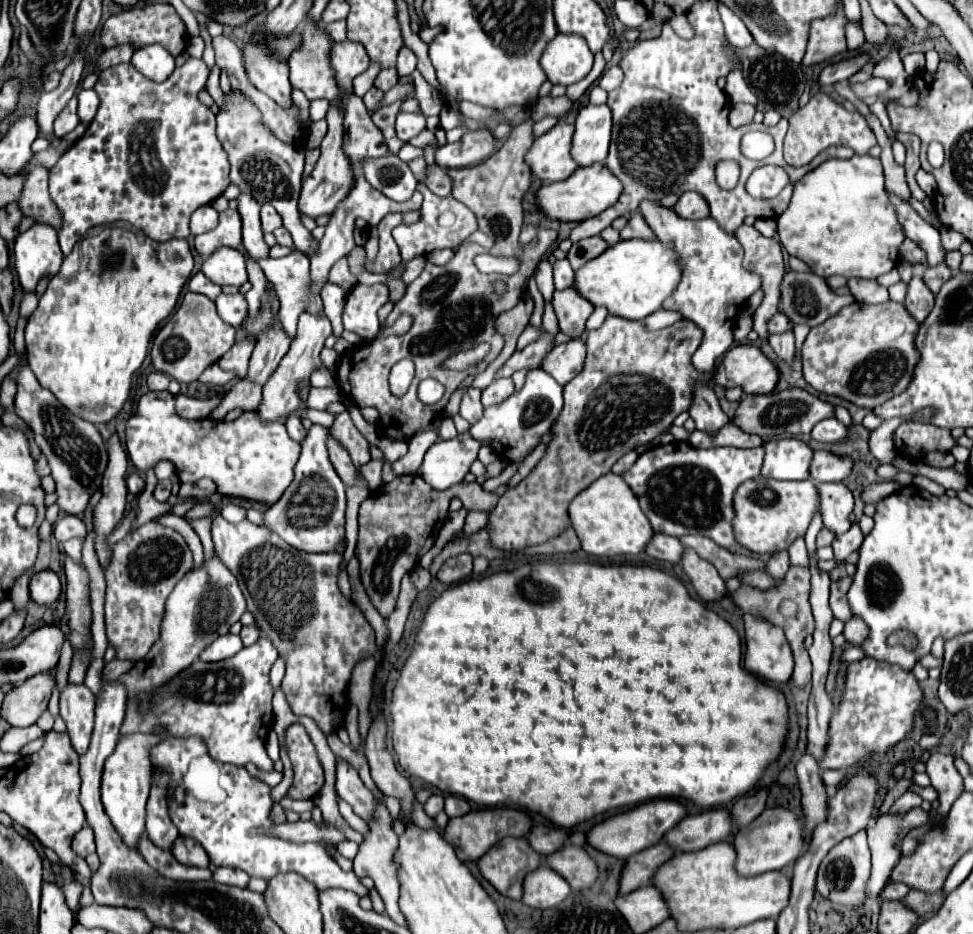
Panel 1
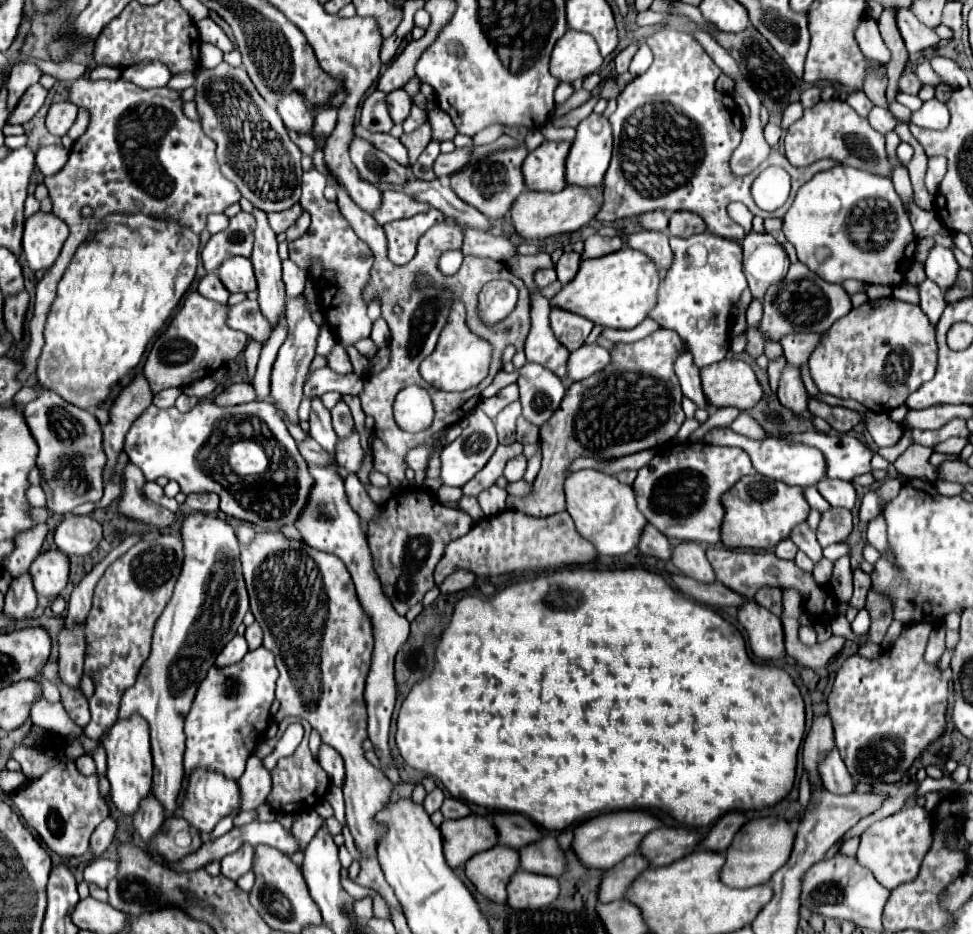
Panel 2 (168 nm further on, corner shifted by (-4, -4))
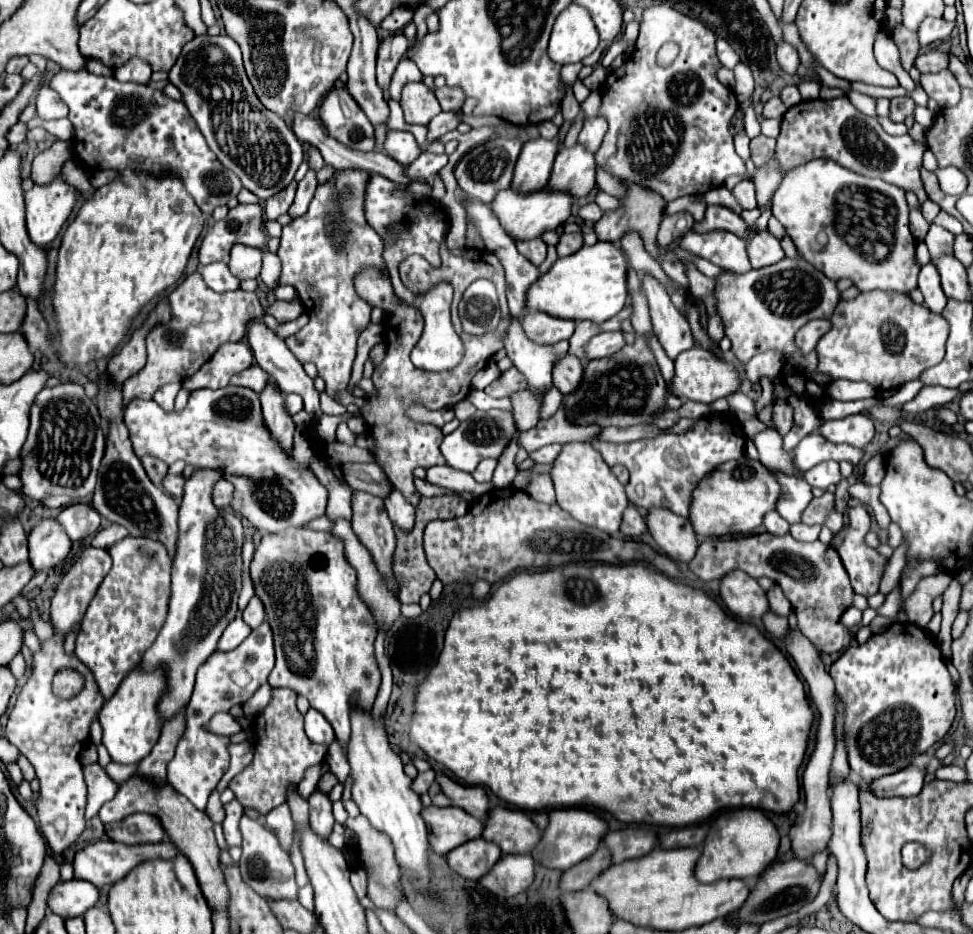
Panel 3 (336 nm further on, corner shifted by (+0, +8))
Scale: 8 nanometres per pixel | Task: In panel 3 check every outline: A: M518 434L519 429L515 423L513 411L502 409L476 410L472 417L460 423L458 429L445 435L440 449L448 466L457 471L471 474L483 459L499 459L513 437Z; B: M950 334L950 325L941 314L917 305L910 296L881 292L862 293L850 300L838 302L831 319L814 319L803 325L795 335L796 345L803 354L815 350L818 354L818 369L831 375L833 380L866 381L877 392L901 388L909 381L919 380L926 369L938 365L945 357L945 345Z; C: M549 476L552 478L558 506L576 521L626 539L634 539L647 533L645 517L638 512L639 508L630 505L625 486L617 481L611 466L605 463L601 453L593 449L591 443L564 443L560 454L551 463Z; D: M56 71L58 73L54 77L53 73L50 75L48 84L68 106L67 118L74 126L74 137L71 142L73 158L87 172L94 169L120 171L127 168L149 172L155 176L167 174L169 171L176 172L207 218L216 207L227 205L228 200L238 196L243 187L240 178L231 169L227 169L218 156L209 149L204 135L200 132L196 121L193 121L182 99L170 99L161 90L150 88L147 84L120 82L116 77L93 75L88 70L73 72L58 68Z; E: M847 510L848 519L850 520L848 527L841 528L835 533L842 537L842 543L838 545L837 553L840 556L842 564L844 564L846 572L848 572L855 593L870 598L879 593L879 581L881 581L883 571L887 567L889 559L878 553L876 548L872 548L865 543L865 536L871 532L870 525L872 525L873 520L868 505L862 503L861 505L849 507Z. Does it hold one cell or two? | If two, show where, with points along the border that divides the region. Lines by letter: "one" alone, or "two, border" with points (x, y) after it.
A: one
B: two, border (829, 319), (831, 328), (816, 343), (815, 349)
C: two, border (630, 505), (621, 515), (619, 534)
D: one
E: one

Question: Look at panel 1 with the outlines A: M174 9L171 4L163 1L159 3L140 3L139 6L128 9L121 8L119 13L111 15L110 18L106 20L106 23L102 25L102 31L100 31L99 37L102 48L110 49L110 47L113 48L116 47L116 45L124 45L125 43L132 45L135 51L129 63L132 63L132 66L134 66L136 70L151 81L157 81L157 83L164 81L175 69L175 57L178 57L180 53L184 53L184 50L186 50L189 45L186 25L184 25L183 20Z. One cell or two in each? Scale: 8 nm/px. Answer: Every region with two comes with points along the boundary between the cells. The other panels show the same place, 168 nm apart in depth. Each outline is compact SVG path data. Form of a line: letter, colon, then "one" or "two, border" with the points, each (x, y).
A: two, border (135, 50), (148, 44), (157, 43), (174, 57)

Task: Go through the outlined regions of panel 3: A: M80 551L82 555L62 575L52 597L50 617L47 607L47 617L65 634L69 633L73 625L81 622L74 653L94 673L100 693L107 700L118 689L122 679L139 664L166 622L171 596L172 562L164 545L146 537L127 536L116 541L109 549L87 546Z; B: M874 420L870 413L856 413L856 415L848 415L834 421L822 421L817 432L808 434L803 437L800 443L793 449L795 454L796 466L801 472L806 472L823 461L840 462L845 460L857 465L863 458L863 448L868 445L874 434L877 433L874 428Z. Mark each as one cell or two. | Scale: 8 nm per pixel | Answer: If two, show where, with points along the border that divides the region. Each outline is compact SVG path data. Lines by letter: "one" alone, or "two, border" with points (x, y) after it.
A: two, border (107, 549), (110, 555), (109, 571), (97, 586), (81, 618), (81, 622)
B: two, border (817, 432), (831, 442), (849, 443), (862, 448)

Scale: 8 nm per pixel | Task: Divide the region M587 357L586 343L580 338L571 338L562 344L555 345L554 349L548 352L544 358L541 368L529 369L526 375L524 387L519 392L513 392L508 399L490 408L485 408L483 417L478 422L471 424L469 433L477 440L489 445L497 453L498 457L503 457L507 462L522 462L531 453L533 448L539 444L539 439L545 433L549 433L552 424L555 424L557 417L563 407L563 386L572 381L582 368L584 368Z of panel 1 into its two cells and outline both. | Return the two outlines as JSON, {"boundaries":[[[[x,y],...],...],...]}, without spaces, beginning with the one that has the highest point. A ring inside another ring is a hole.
{"boundaries":[[[[571,338],[548,352],[541,369],[552,375],[559,385],[566,386],[582,371],[586,357],[586,343],[580,338]]],[[[529,369],[523,386],[521,391],[513,392],[498,405],[485,408],[483,417],[469,428],[473,437],[489,445],[498,457],[502,456],[508,463],[525,460],[539,444],[540,437],[550,432],[563,407],[563,386],[544,369]]]]}

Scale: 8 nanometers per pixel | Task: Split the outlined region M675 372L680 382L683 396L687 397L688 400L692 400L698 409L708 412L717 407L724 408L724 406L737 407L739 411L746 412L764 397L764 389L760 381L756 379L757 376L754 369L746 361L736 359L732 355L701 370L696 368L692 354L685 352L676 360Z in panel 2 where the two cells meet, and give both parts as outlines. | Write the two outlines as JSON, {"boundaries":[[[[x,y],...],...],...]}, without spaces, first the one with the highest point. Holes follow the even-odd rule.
{"boundaries":[[[[690,352],[682,353],[676,360],[675,372],[680,382],[683,396],[687,397],[688,400],[692,400],[698,409],[711,412],[714,408],[713,405],[708,403],[704,390],[702,390],[700,371],[700,368],[696,368]]],[[[732,355],[704,368],[700,376],[704,395],[714,409],[733,406],[746,412],[764,397],[754,369]]]]}

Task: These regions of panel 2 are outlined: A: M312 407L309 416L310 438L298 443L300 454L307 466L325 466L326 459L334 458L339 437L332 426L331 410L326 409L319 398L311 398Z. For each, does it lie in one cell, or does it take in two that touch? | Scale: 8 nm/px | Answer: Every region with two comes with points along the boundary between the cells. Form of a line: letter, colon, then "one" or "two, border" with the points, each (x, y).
A: two, border (310, 438), (313, 438), (330, 457)

